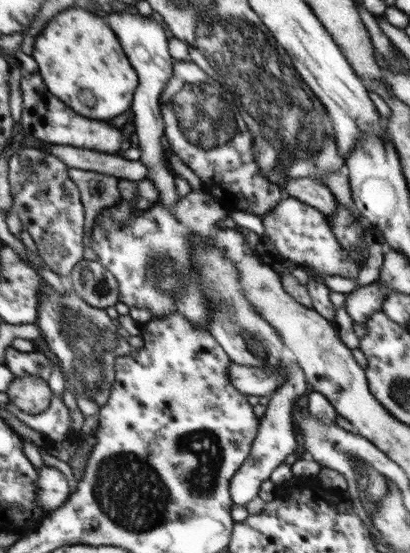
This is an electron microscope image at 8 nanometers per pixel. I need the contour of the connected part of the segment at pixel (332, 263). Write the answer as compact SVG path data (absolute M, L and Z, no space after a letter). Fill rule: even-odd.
M289 196L281 198L279 204L261 218L265 235L273 241L281 260L300 266L319 279L333 275L351 280L358 278L360 270L339 246L325 215L316 208Z

